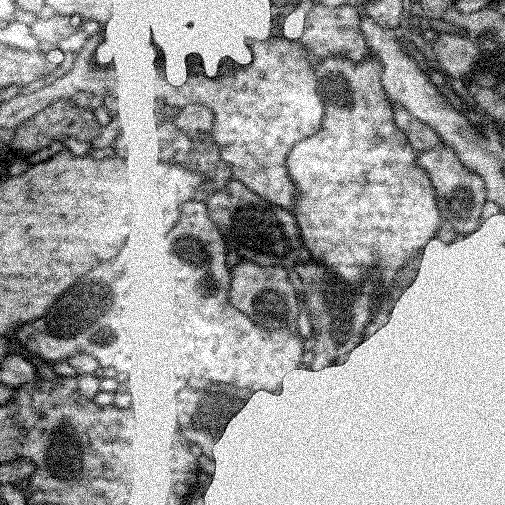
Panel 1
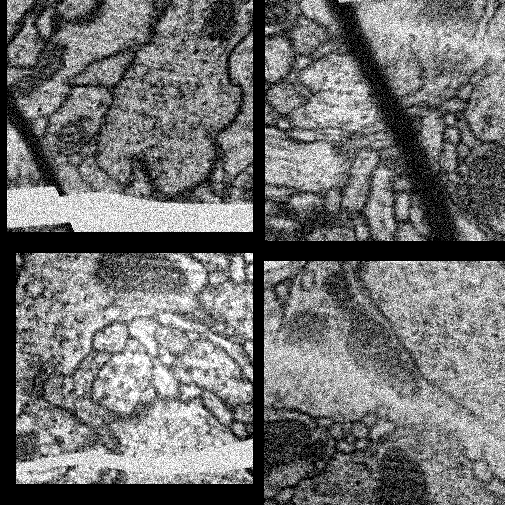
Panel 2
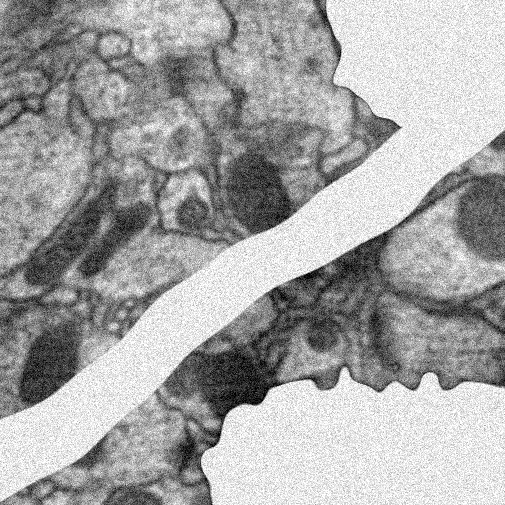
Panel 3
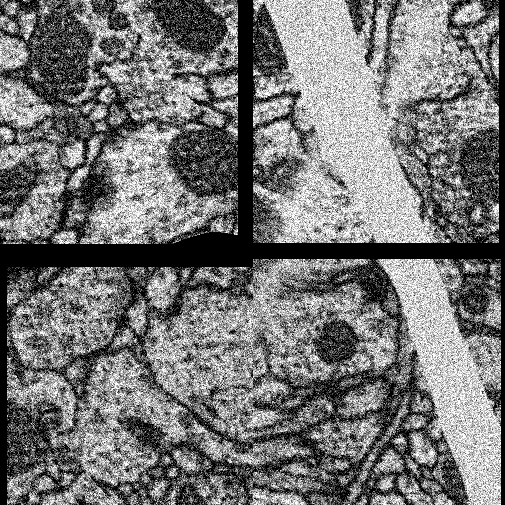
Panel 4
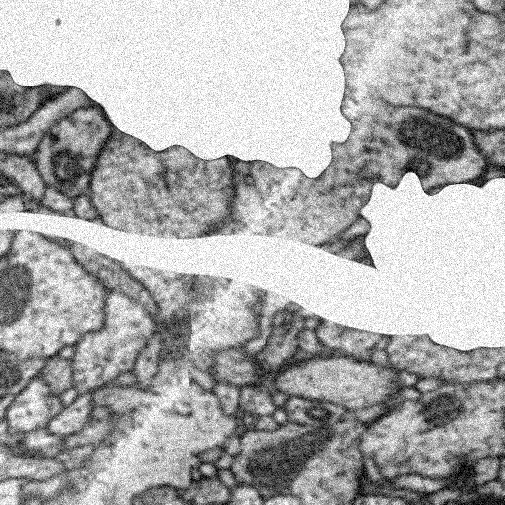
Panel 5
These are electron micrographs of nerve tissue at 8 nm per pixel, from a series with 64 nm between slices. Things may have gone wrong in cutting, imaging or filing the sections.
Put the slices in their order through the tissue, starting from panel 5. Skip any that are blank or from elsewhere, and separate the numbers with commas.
5, 1, 2, 3, 4

